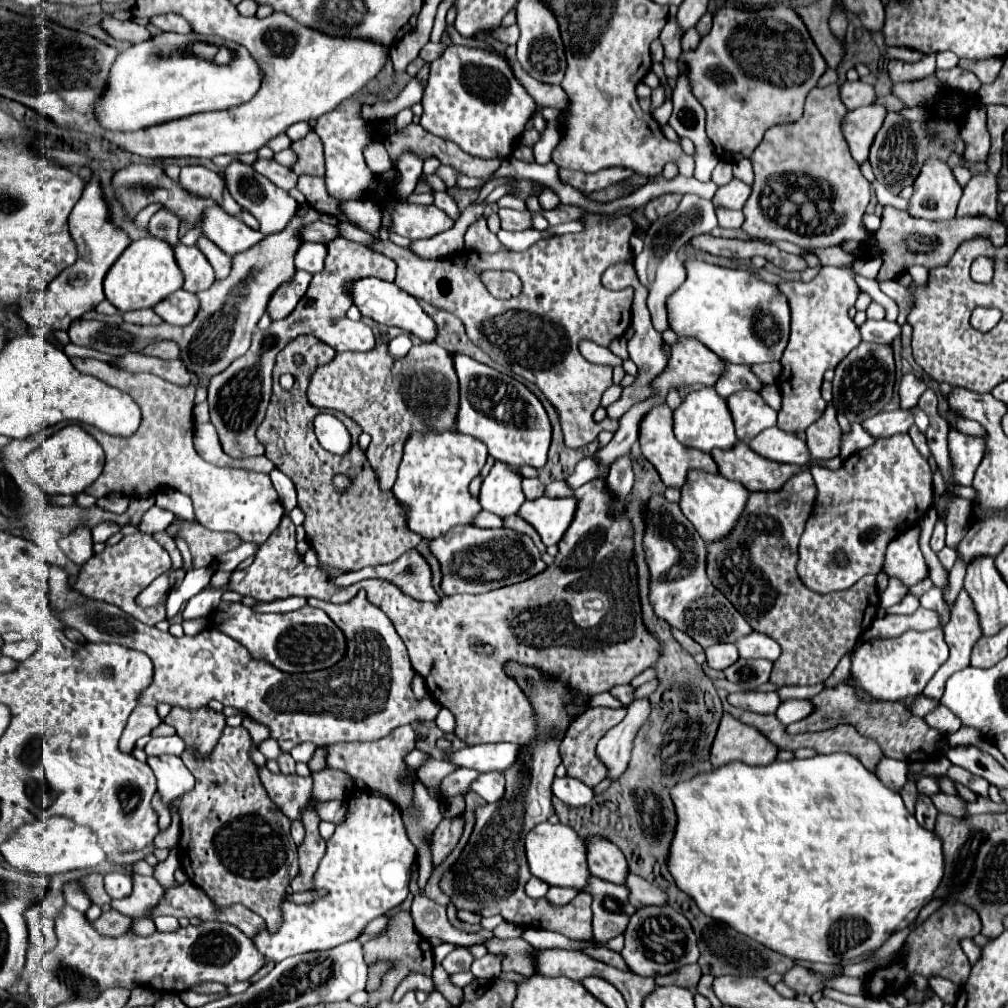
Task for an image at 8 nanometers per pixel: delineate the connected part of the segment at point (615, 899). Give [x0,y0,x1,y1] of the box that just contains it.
[585,877,635,943]

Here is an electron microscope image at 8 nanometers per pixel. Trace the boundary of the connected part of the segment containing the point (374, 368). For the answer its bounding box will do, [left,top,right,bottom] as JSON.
[307,343,459,491]

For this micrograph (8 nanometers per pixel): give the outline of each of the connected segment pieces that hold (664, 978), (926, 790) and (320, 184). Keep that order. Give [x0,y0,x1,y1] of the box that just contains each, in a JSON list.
[[655,963,701,989],[917,777,939,797],[297,175,349,221]]

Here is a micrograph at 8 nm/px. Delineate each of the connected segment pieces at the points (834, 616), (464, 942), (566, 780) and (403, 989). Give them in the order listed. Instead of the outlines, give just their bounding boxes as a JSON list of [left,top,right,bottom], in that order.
[[707,471,879,685],[409,869,495,947],[553,777,593,807],[393,971,433,1001]]

